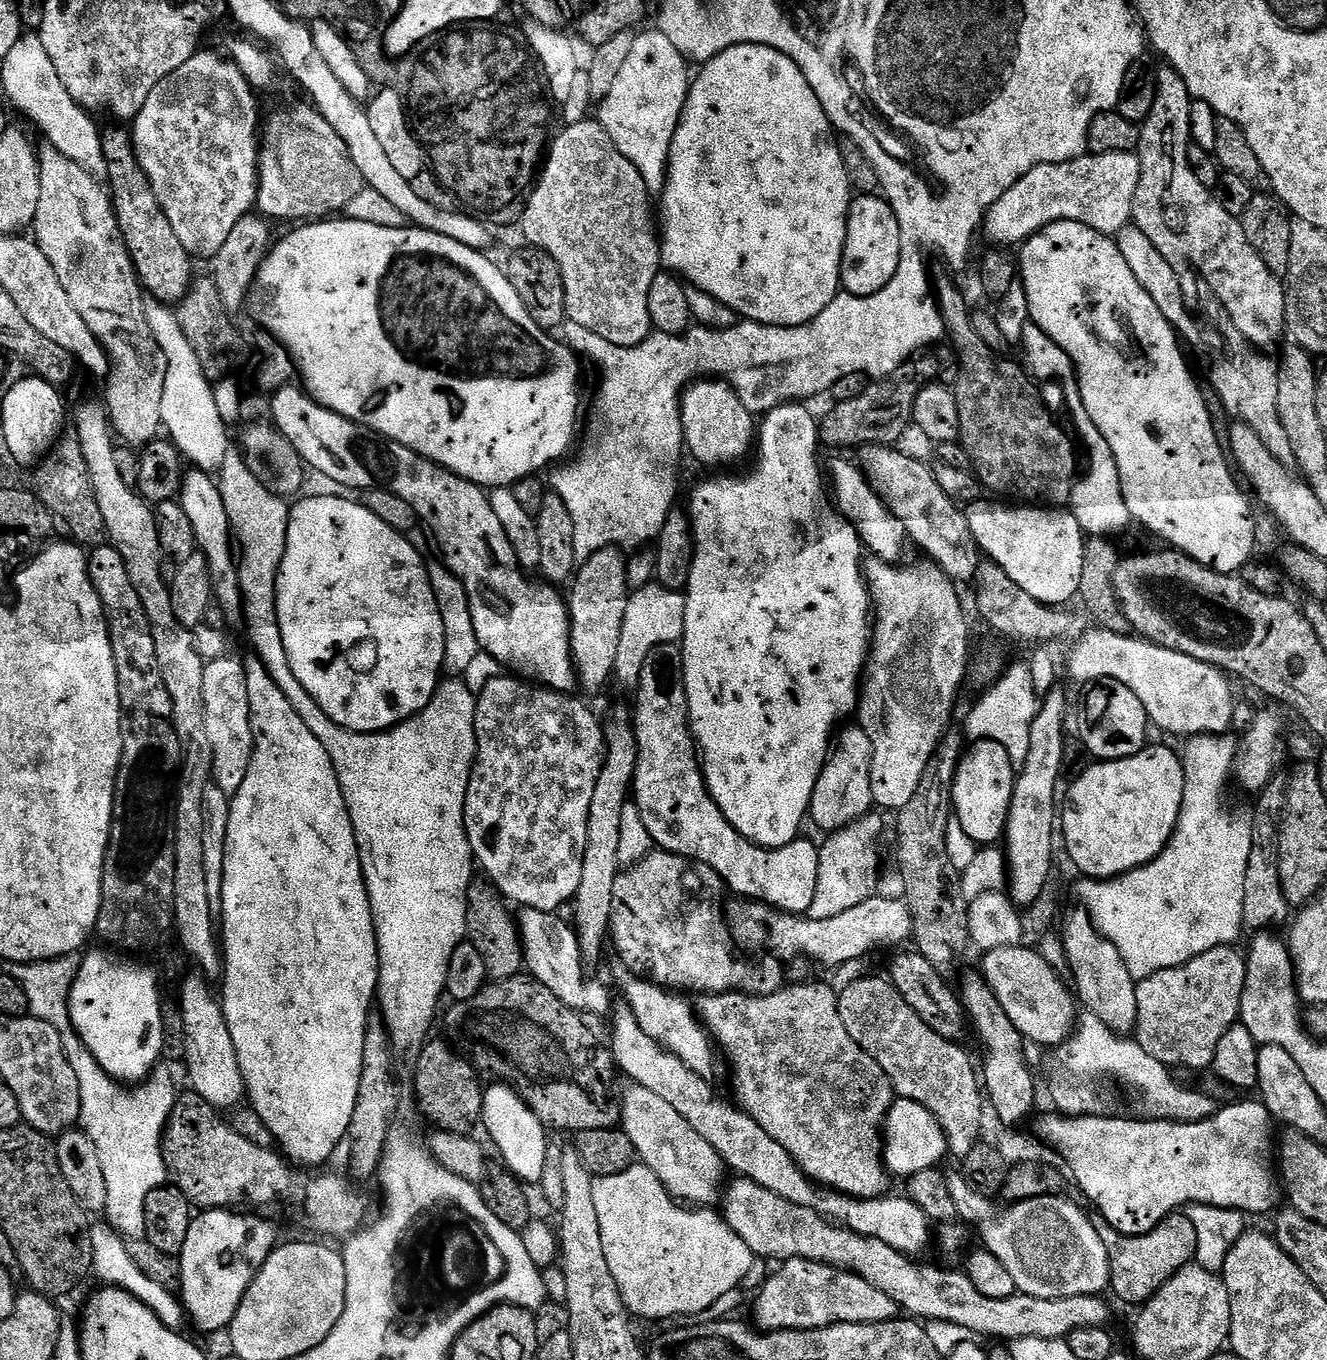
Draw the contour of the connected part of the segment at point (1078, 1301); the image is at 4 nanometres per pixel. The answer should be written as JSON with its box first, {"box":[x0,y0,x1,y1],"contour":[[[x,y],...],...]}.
{"box":[722,1178,1109,1342],"contour":[[[743,1178],[733,1179],[733,1184],[729,1186],[728,1193],[727,1188],[722,1196],[722,1204],[724,1200],[724,1208],[722,1207],[722,1215],[724,1221],[730,1226],[730,1230],[734,1230],[734,1234],[738,1234],[738,1238],[742,1238],[742,1242],[746,1242],[746,1246],[750,1246],[753,1257],[760,1258],[765,1256],[768,1260],[776,1260],[775,1262],[783,1262],[786,1260],[793,1260],[794,1258],[802,1258],[803,1260],[809,1260],[810,1262],[822,1262],[823,1264],[829,1264],[835,1268],[841,1269],[845,1272],[853,1272],[858,1274],[870,1282],[870,1286],[874,1286],[878,1290],[882,1290],[882,1294],[886,1294],[886,1298],[894,1298],[894,1302],[901,1309],[904,1308],[909,1317],[919,1318],[921,1321],[927,1322],[929,1320],[937,1320],[938,1322],[950,1322],[954,1326],[962,1326],[965,1333],[974,1335],[976,1338],[984,1338],[980,1336],[993,1336],[996,1342],[1011,1342],[1013,1340],[1021,1340],[1022,1338],[1046,1338],[1047,1340],[1062,1340],[1068,1337],[1074,1330],[1082,1330],[1083,1328],[1102,1328],[1105,1327],[1109,1322],[1108,1320],[1108,1304],[1104,1301],[1104,1298],[1100,1296],[1079,1296],[1078,1298],[1034,1298],[1033,1296],[1021,1296],[1019,1294],[1011,1296],[1010,1298],[986,1298],[986,1294],[978,1294],[977,1288],[974,1286],[974,1282],[970,1282],[967,1271],[960,1270],[960,1272],[951,1272],[953,1270],[948,1266],[941,1266],[942,1268],[930,1268],[924,1264],[916,1264],[915,1259],[909,1258],[904,1255],[903,1252],[894,1250],[894,1246],[886,1246],[886,1242],[878,1242],[878,1238],[870,1238],[869,1236],[859,1236],[856,1232],[851,1232],[848,1228],[842,1228],[838,1224],[833,1224],[831,1220],[828,1220],[825,1216],[820,1216],[814,1210],[810,1210],[806,1206],[794,1206],[794,1202],[786,1202],[786,1198],[782,1198],[778,1194],[774,1194],[770,1190],[766,1190],[762,1186],[758,1186],[752,1180],[746,1180]]]}

